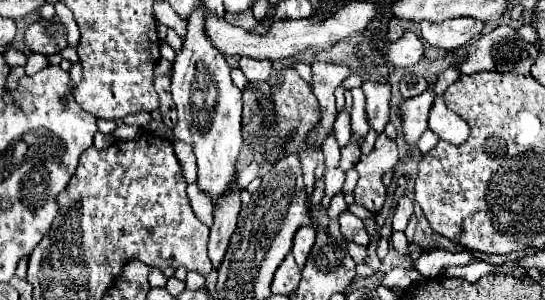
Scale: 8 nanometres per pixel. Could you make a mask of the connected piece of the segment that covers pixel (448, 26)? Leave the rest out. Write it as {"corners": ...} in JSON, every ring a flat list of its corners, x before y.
{"corners":[[468,17,460,19,448,19,444,23,422,23,422,33,424,39,440,49,446,51,456,51,458,47,470,43,476,35,480,35,484,29,484,23]]}

